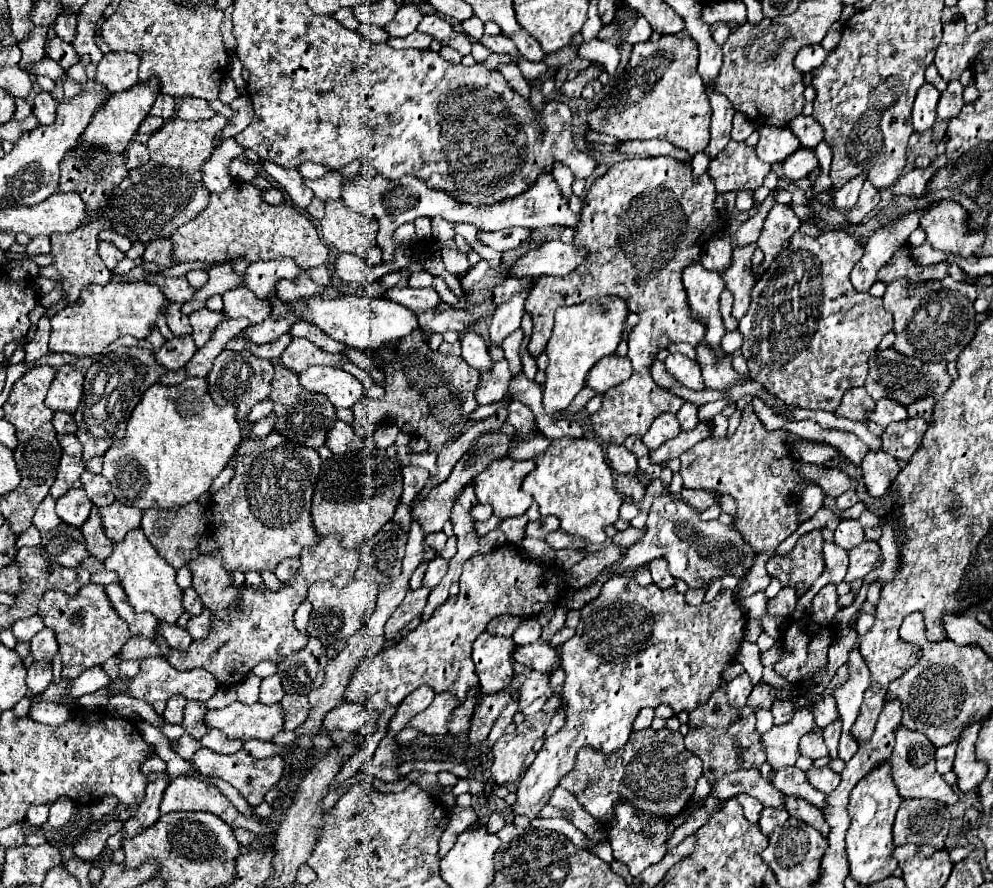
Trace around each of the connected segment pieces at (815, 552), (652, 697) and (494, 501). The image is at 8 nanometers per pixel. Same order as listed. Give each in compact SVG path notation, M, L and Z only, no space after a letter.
M820 529L804 533L790 553L772 557L766 563L768 575L776 577L782 587L794 587L796 595L802 597L824 573L822 543Z
M622 575L608 579L600 595L590 601L580 613L582 619L576 627L576 635L562 647L562 667L566 671L562 697L568 703L568 719L556 735L546 739L536 761L520 779L516 791L518 801L512 805L514 815L524 815L530 819L538 817L540 809L548 805L550 795L558 787L560 779L574 769L576 753L580 747L590 745L604 753L622 749L632 733L632 723L640 709L666 703L674 709L674 713L690 713L706 703L706 699L720 687L720 673L726 663L734 661L746 629L746 617L734 601L732 591L718 593L714 601L692 607L674 587L664 591L658 589L654 583L648 587L640 587L634 579Z
M500 457L492 461L474 481L478 501L492 505L494 515L500 519L524 515L532 499L522 493L520 485L534 467L536 463L532 459L516 461L512 457Z

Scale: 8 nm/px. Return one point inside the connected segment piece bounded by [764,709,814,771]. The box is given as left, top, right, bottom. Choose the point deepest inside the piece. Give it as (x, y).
(781, 743)

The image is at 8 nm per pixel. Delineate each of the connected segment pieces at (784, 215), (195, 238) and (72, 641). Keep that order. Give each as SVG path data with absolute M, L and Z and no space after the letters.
M776 203L772 207L772 211L768 213L768 217L764 221L762 235L758 239L758 247L766 253L766 257L764 257L760 269L752 271L756 279L760 279L766 273L766 267L770 267L770 263L776 259L778 251L782 247L786 247L786 243L792 239L792 235L794 235L794 231L798 231L798 227L800 227L800 219L790 209L790 205Z
M232 183L222 193L210 193L210 203L190 223L178 227L172 235L172 265L188 261L224 263L238 255L248 261L268 261L292 257L298 267L310 269L328 261L328 247L318 229L292 205L268 205L252 183Z
M88 583L76 595L66 595L64 591L48 591L38 607L38 613L44 617L46 627L56 631L56 639L62 655L62 677L74 679L82 671L102 665L106 659L120 653L122 645L130 639L130 629L126 621L118 617L102 585Z

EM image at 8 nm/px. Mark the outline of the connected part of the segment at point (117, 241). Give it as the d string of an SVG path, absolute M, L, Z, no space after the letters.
M106 230L100 232L99 241L102 240L114 243L123 253L127 252L132 246L128 237Z

